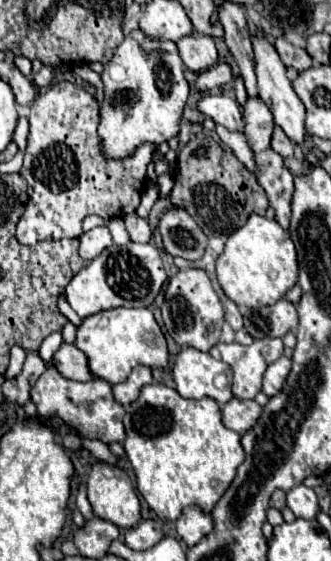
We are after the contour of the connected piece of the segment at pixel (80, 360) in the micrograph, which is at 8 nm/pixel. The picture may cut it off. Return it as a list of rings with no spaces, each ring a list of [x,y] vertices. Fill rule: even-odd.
[[[64,342],[56,352],[54,352],[54,358],[52,362],[46,362],[46,366],[54,366],[64,378],[70,378],[70,380],[88,380],[88,378],[94,378],[88,370],[88,360],[86,360],[86,354],[80,352],[74,344],[68,344]]]

